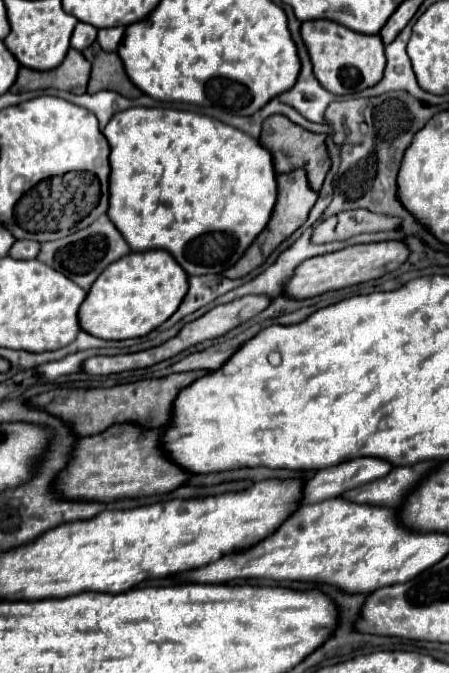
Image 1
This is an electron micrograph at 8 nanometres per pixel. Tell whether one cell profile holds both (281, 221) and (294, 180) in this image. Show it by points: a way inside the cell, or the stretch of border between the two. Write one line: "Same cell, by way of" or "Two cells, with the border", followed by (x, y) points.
Same cell, by way of (295, 201)

